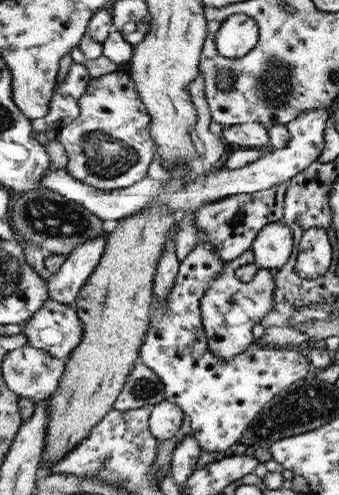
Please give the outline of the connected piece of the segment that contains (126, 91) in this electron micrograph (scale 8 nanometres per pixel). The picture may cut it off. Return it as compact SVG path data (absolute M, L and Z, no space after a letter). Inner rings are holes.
M118 71L91 79L86 92L78 99L78 106L79 115L58 136L67 152L67 172L76 180L101 191L125 189L144 180L148 166L157 153L157 144L151 136L152 116L138 94L131 74Z

